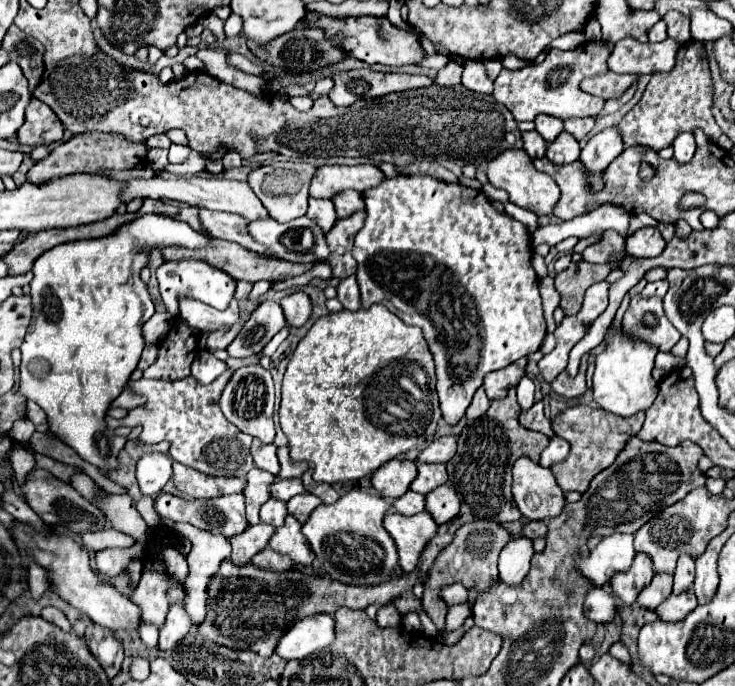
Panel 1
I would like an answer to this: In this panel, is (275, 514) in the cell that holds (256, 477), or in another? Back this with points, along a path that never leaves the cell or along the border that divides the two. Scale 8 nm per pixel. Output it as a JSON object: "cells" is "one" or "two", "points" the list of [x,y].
{"cells":"two","points":[[261,522],[261,506],[265,504],[265,502],[267,502],[269,498],[272,497]]}

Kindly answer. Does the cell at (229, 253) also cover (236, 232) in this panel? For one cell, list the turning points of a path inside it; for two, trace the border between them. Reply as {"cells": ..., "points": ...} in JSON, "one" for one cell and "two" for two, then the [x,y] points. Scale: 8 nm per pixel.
{"cells":"two","points":[[210,235],[230,240],[251,252],[272,259],[277,258]]}

